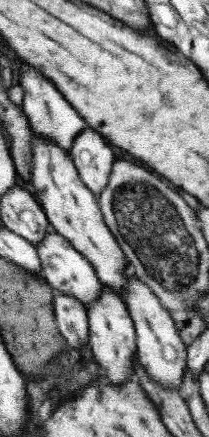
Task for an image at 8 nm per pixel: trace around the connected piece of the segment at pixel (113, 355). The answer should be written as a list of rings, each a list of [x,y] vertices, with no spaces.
[[[104,285],[99,298],[87,308],[90,318],[90,342],[94,360],[105,369],[106,378],[112,383],[124,383],[136,376],[134,363],[138,354],[137,332],[131,312],[112,287]]]

